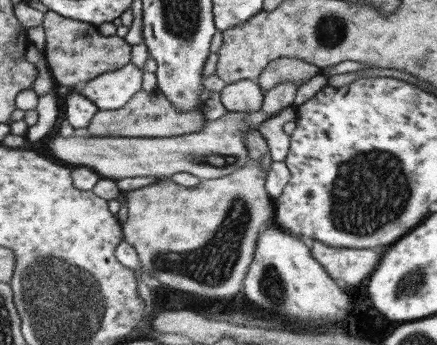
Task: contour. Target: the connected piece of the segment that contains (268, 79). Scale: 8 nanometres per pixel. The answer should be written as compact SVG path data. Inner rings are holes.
M277 58L264 65L255 80L263 91L270 90L274 85L281 82L293 82L298 87L307 78L319 74L319 71L320 68L302 59Z

